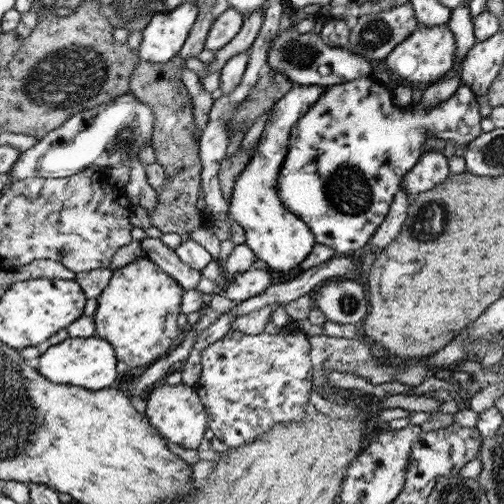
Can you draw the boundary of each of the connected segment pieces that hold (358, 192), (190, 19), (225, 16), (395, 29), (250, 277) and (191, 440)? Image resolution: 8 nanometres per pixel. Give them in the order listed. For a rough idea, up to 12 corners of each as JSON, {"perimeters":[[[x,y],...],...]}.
{"perimeters":[[[326,87],[289,135],[280,201],[358,252],[426,136],[482,134],[476,97],[395,105]],[[196,1],[155,14],[142,30],[140,60],[170,62],[198,14]],[[232,7],[212,21],[206,49],[215,52],[240,32],[244,15]],[[410,2],[351,21],[346,48],[384,60],[420,24]],[[253,269],[234,276],[224,290],[242,302],[272,286],[272,271]],[[158,384],[145,416],[166,442],[198,449],[207,412],[196,388]]]}

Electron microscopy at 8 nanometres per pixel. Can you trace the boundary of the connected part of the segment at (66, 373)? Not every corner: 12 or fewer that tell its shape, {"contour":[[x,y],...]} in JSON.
{"contour":[[96,336],[50,345],[46,379],[90,390],[118,378],[114,347]]}

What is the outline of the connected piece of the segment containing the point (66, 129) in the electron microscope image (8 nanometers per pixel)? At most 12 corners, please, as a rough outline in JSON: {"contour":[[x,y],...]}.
{"contour":[[127,92],[22,152],[13,181],[129,163],[153,136]]}

